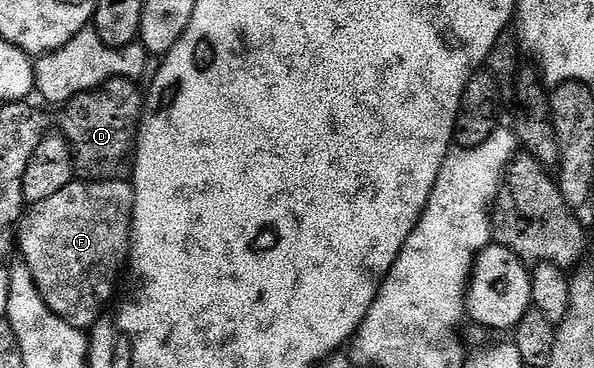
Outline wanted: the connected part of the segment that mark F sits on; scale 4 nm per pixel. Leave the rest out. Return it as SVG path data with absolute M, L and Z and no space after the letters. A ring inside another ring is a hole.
M100 180L97 184L79 184L73 182L68 184L62 190L58 190L58 194L54 194L50 198L46 198L42 203L35 205L31 209L32 213L23 217L22 223L19 225L20 232L20 252L24 255L24 260L28 263L27 271L36 279L36 285L51 313L55 314L63 323L71 324L73 328L88 330L97 323L100 311L104 308L104 303L112 296L112 283L116 280L116 271L120 268L120 259L125 259L126 253L130 248L130 217L132 214L132 185L120 180Z

